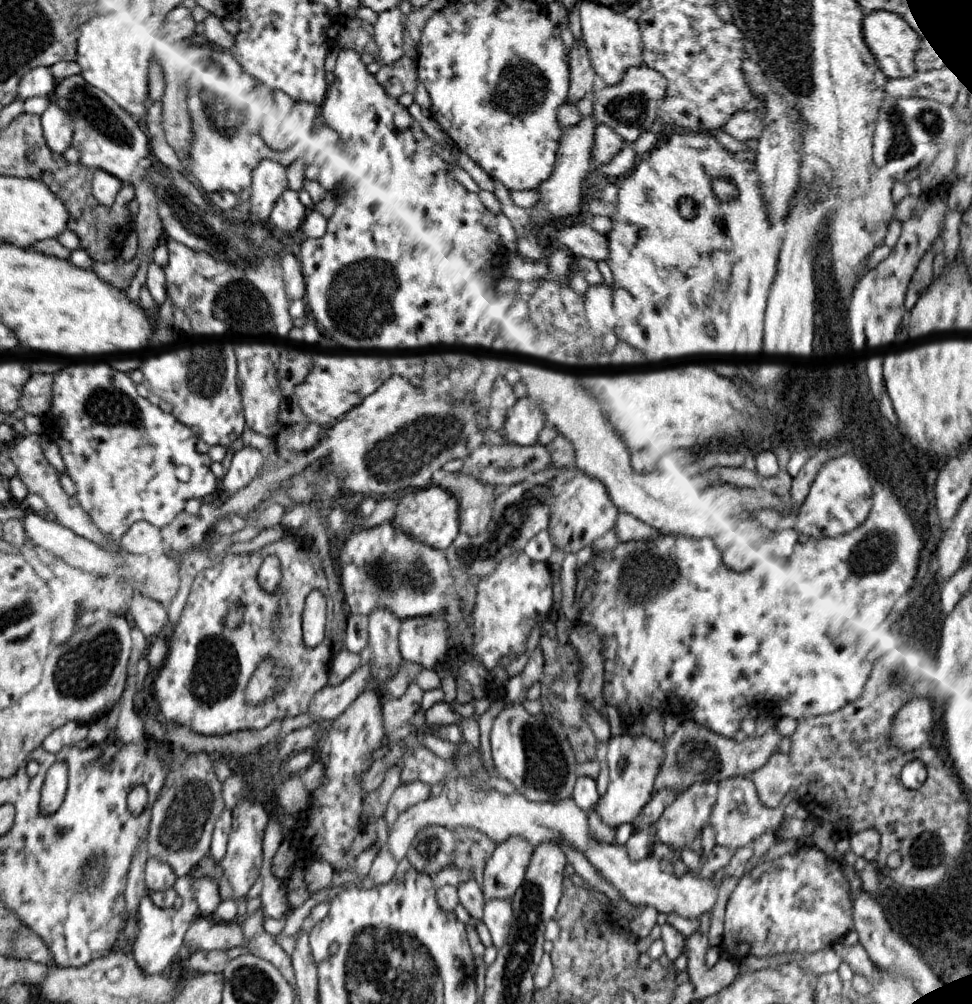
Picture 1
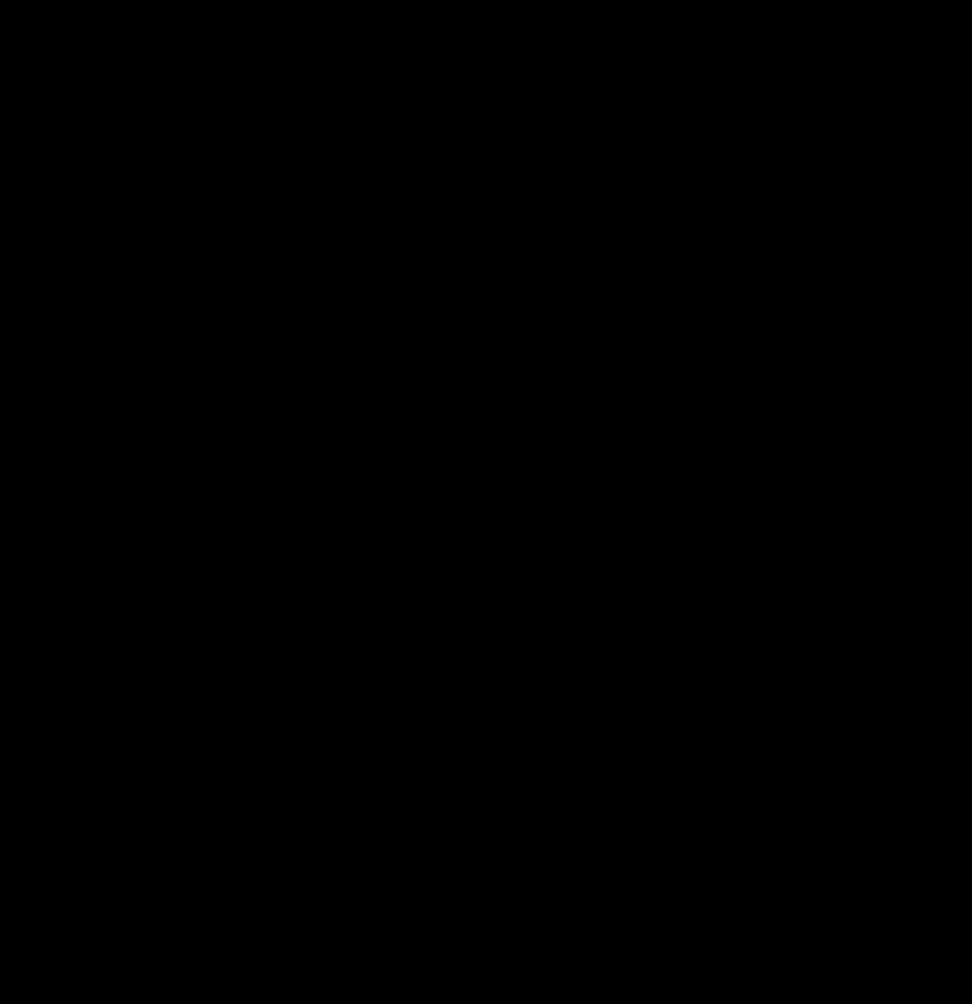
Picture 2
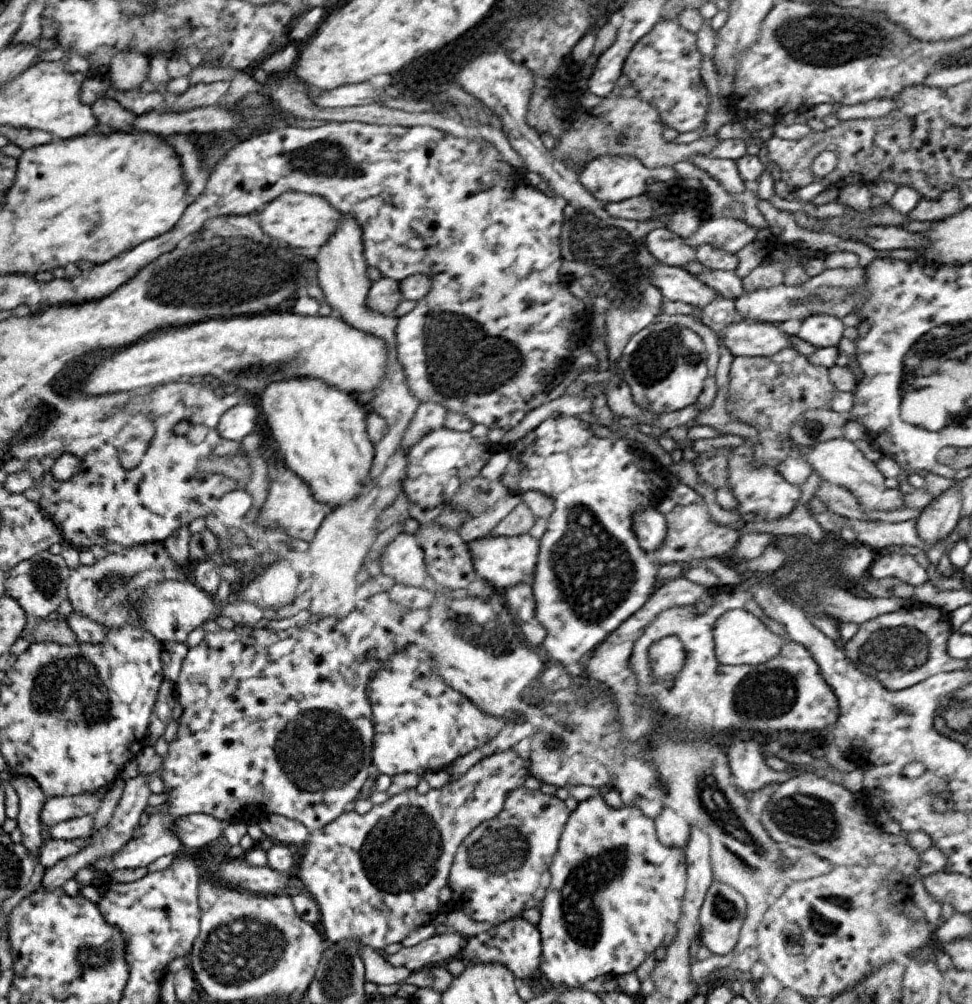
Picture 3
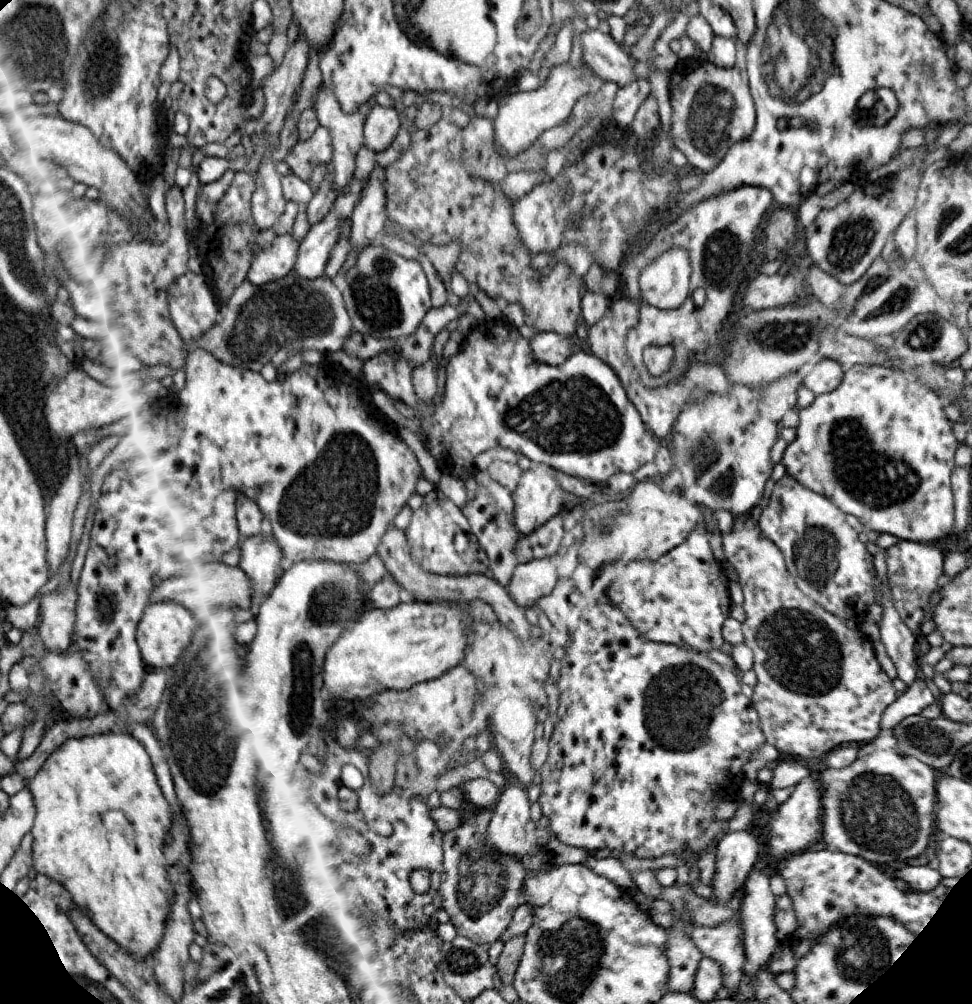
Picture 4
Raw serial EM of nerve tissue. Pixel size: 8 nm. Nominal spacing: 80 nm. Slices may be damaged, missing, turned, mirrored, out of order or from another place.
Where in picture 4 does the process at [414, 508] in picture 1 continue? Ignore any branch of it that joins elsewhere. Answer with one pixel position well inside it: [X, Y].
[538, 497]

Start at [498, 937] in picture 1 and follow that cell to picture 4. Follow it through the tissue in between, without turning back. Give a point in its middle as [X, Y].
[380, 125]

